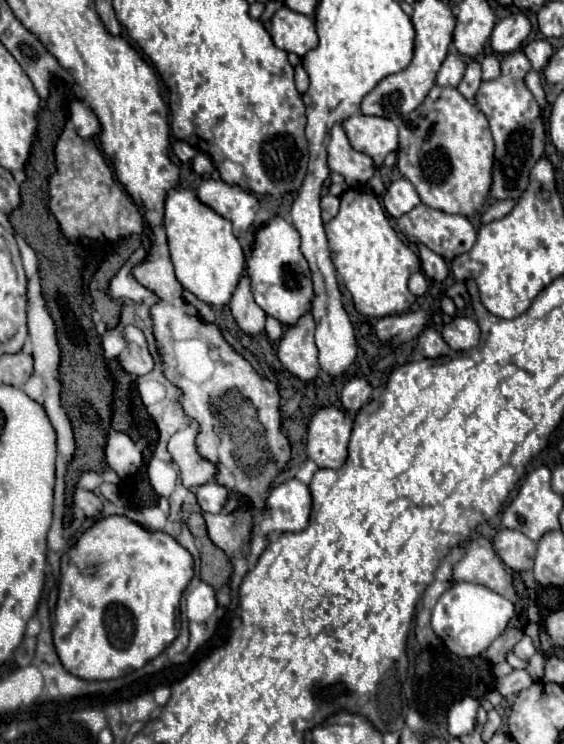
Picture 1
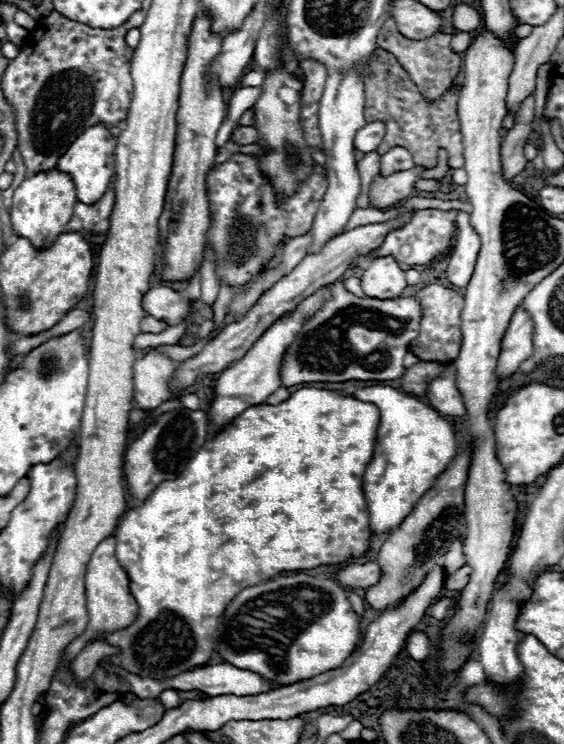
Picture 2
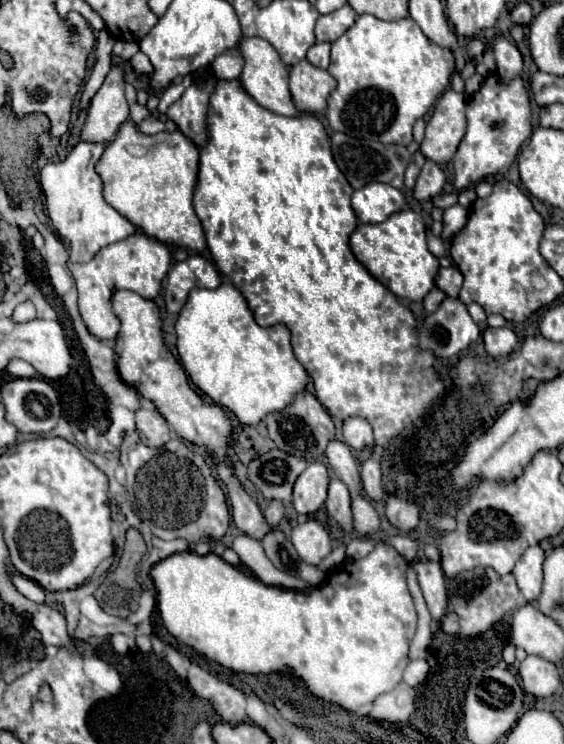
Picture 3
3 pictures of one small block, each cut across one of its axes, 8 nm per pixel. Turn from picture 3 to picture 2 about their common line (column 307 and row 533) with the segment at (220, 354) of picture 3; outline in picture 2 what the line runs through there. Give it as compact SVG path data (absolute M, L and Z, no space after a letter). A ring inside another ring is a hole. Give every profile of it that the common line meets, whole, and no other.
M356 386L352 396L378 406L380 410L374 454L364 470L362 490L370 512L370 530L372 534L384 534L404 522L420 496L424 496L436 478L450 466L456 456L456 434L432 406L406 396L392 386Z

